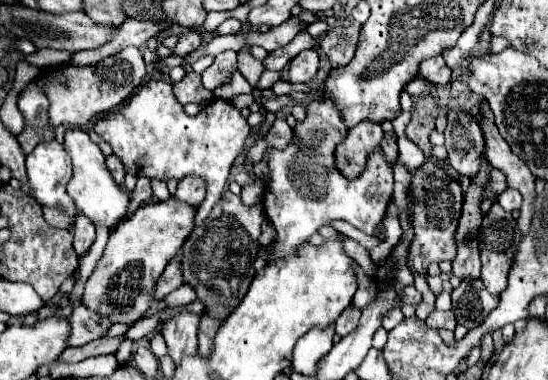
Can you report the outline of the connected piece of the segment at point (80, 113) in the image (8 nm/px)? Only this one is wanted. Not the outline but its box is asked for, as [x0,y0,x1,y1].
[17,46,147,154]

